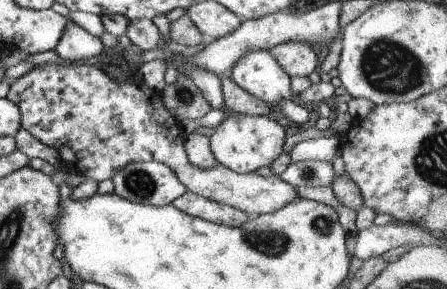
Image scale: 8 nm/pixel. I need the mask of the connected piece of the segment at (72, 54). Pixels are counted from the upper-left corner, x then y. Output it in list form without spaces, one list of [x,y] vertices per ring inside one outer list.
[[[66,19],[64,32],[59,37],[59,42],[50,56],[53,57],[53,54],[55,54],[56,57],[65,62],[86,61],[87,58],[106,56],[103,54],[103,49],[104,46],[99,38],[88,34],[84,28],[80,28],[72,20]]]

